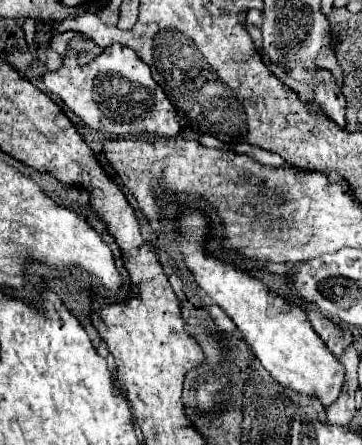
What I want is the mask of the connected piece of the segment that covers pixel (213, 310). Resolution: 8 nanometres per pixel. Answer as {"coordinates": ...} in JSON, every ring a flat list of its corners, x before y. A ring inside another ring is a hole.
{"coordinates":[[210,304,207,306,207,310,220,330,229,334,234,333,236,330,235,324,219,306,216,304]]}

